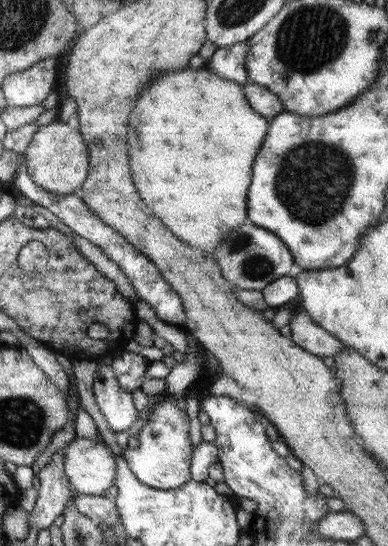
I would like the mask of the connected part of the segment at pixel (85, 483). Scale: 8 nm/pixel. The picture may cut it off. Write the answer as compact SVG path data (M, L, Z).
M76 437L63 449L63 471L79 494L105 496L116 479L113 452L103 443Z

